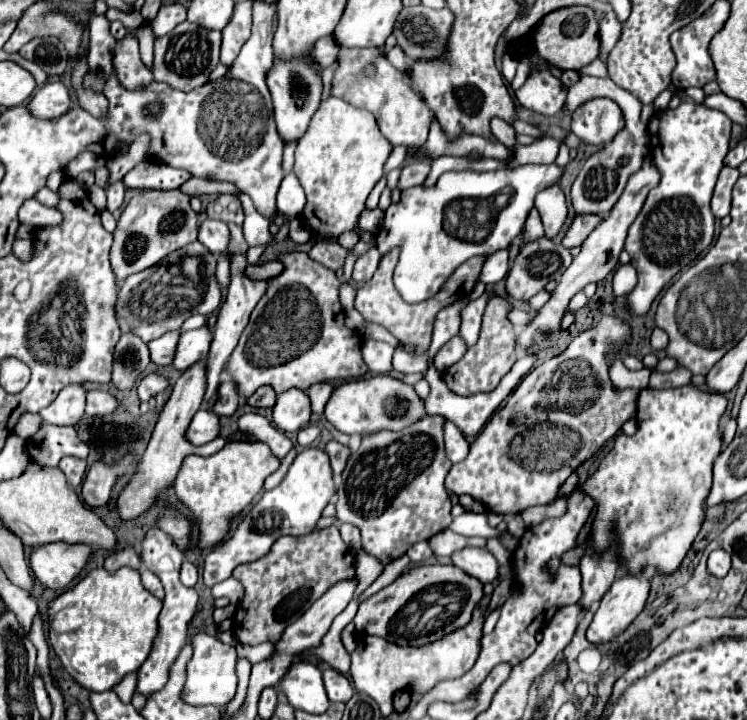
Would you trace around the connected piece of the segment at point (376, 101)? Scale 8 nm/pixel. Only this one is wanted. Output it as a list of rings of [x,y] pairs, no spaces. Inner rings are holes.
[[[341,48],[339,50],[339,68],[333,78],[333,94],[351,102],[351,106],[355,108],[369,110],[375,116],[381,134],[391,142],[391,146],[415,148],[415,146],[425,144],[427,132],[431,126],[431,110],[419,98],[419,94],[413,92],[407,82],[403,82],[403,74],[397,68],[393,68],[385,56],[379,56],[377,48],[373,50],[371,48],[365,48],[365,50]],[[369,62],[375,62],[377,70],[371,78],[365,78],[361,70]]]

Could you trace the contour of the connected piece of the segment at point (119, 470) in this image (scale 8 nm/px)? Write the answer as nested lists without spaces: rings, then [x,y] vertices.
[[[125,456],[119,464],[115,466],[107,466],[103,462],[95,462],[87,476],[85,476],[85,482],[83,482],[83,498],[85,502],[91,506],[91,508],[97,508],[97,506],[103,506],[109,502],[109,494],[111,494],[111,488],[115,484],[115,480],[121,476],[121,474],[127,474],[131,476],[133,470],[135,470],[135,456]]]

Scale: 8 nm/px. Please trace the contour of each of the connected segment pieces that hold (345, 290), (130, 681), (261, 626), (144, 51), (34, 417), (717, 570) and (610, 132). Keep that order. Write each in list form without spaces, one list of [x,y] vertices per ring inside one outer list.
[[[341,284],[341,290],[339,290],[339,298],[341,298],[341,304],[345,310],[351,310],[353,308],[353,300],[355,300],[355,290],[351,284]]]
[[[129,674],[127,678],[123,678],[123,682],[119,682],[115,686],[115,694],[119,696],[121,702],[131,702],[133,694],[135,694],[135,684],[137,684],[137,676],[135,674]]]
[[[337,526],[315,530],[299,538],[283,536],[275,540],[275,546],[271,546],[263,558],[241,564],[233,570],[233,578],[245,588],[245,596],[233,616],[235,638],[241,644],[277,642],[279,634],[305,614],[307,608],[321,598],[329,586],[333,586],[333,582],[351,578],[353,574],[355,558],[351,548],[341,540]]]
[[[139,26],[135,28],[135,34],[139,38],[139,54],[141,54],[141,62],[151,70],[151,64],[153,64],[153,36],[151,36],[151,30],[145,26]]]
[[[21,414],[17,426],[15,426],[15,434],[21,436],[23,440],[31,438],[31,434],[35,434],[35,430],[39,430],[39,426],[43,424],[43,420],[39,418],[39,414]]]
[[[713,550],[713,552],[709,554],[707,566],[709,566],[709,572],[711,572],[713,576],[723,578],[723,576],[729,572],[729,568],[731,568],[731,558],[729,558],[729,554],[727,554],[725,550]]]
[[[609,98],[589,100],[573,112],[571,132],[585,144],[607,144],[615,134],[619,134],[619,130],[623,130],[623,114]]]

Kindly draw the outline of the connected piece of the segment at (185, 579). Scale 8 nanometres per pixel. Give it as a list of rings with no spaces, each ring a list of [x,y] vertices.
[[[183,562],[183,566],[181,566],[181,582],[185,584],[185,586],[195,586],[197,584],[197,568],[195,568],[195,564],[191,564],[191,562]]]

